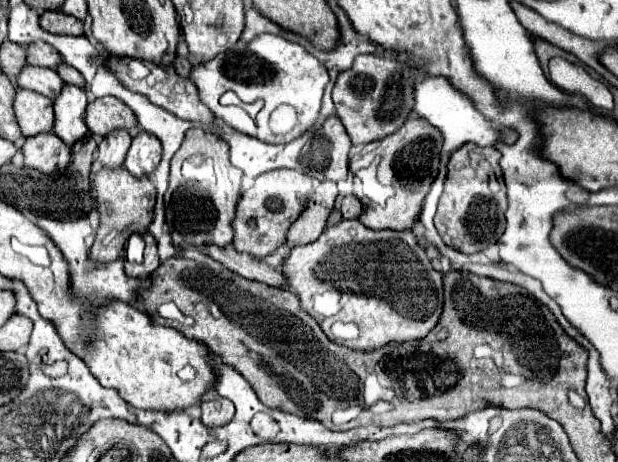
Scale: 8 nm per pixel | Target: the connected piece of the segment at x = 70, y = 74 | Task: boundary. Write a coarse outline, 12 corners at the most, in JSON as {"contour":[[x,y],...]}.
{"contour":[[59,63],[55,71],[65,83],[85,87],[81,73],[71,65]]}

